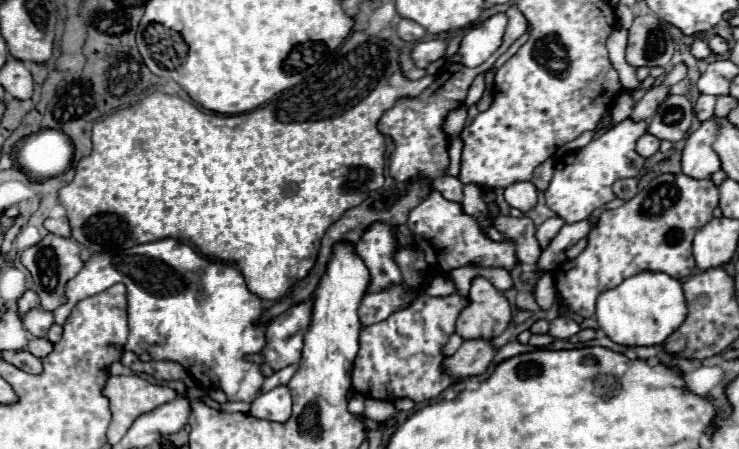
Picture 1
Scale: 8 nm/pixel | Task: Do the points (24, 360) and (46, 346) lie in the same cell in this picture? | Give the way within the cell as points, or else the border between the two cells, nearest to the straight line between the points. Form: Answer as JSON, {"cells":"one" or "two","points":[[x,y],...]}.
{"cells":"two","points":[[27,349],[28,351],[30,351],[30,353],[33,353],[34,355],[36,355],[36,357],[39,357],[41,360],[43,360]]}

